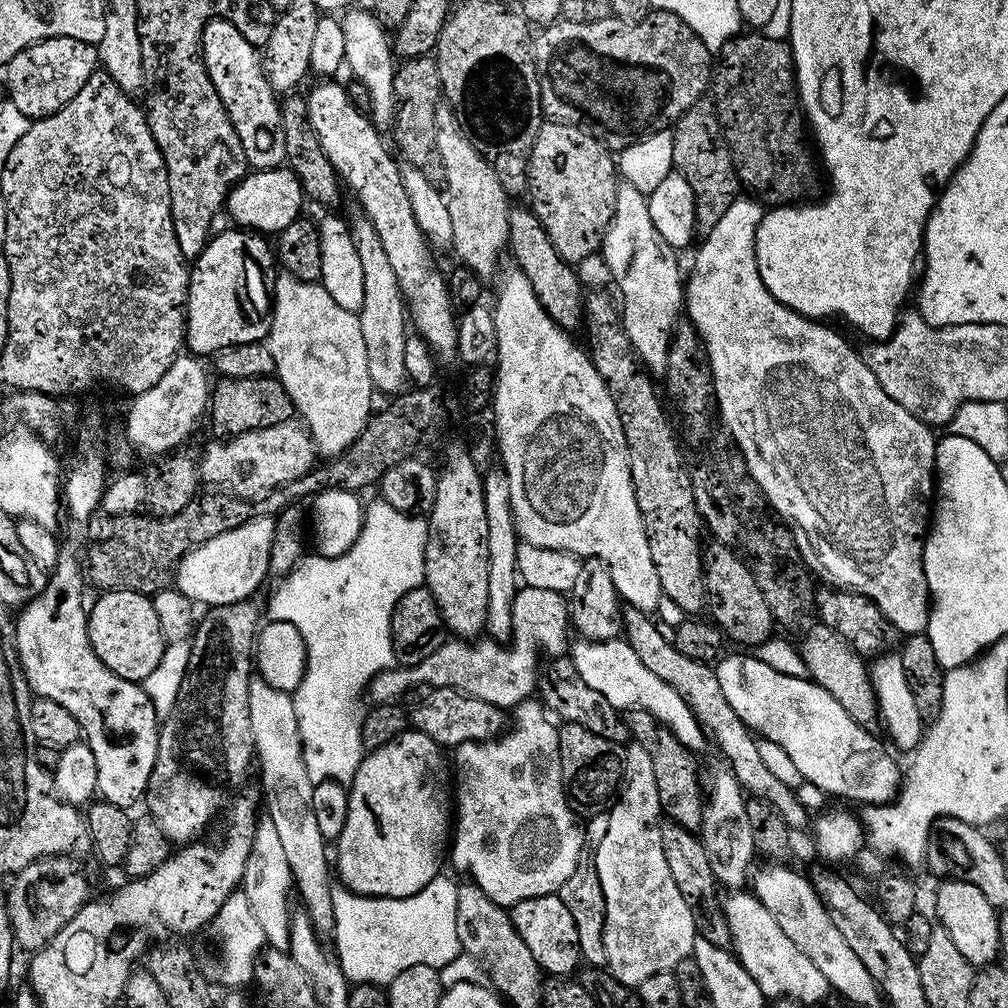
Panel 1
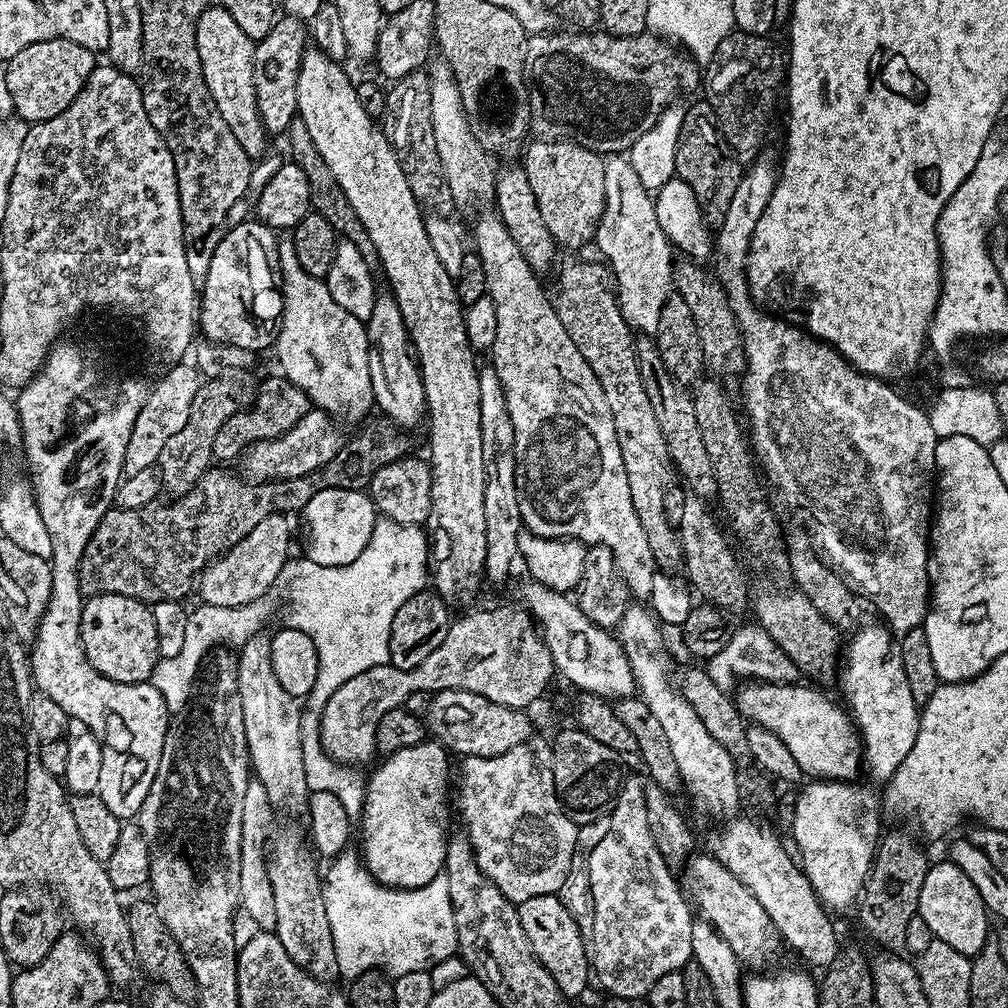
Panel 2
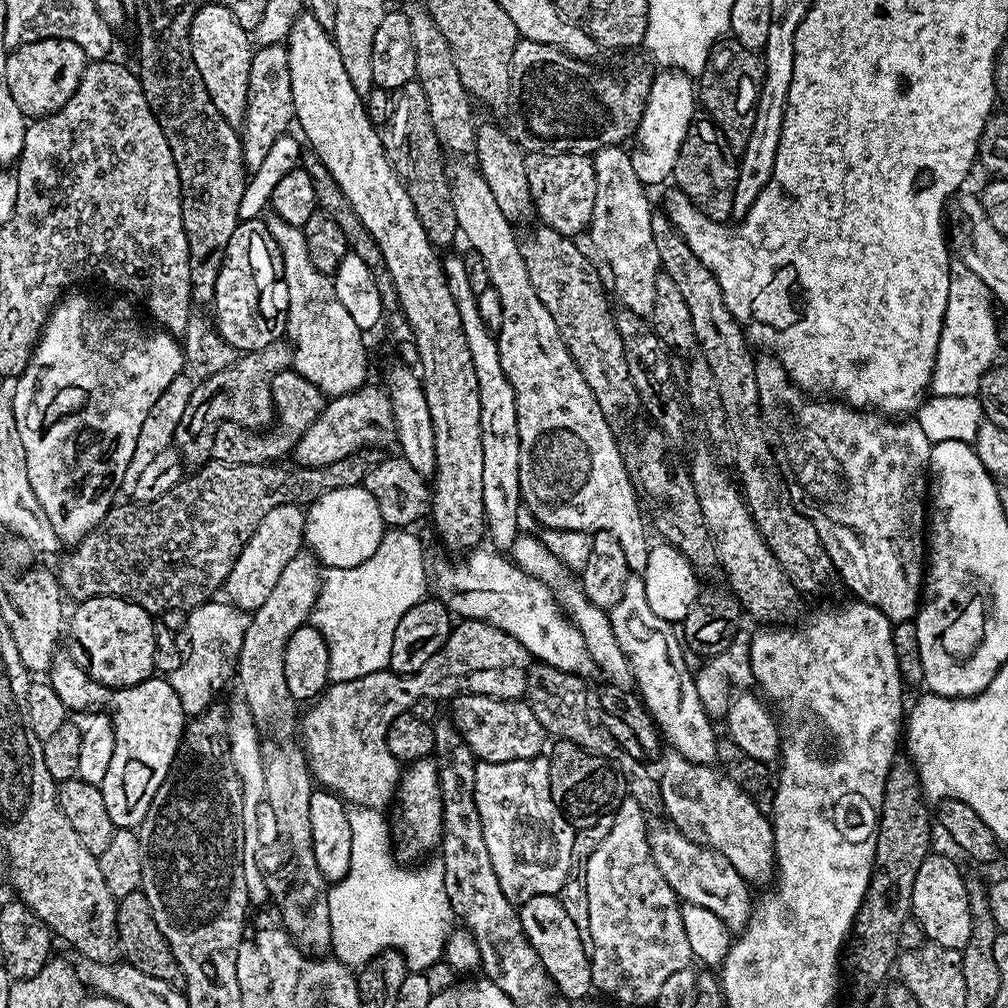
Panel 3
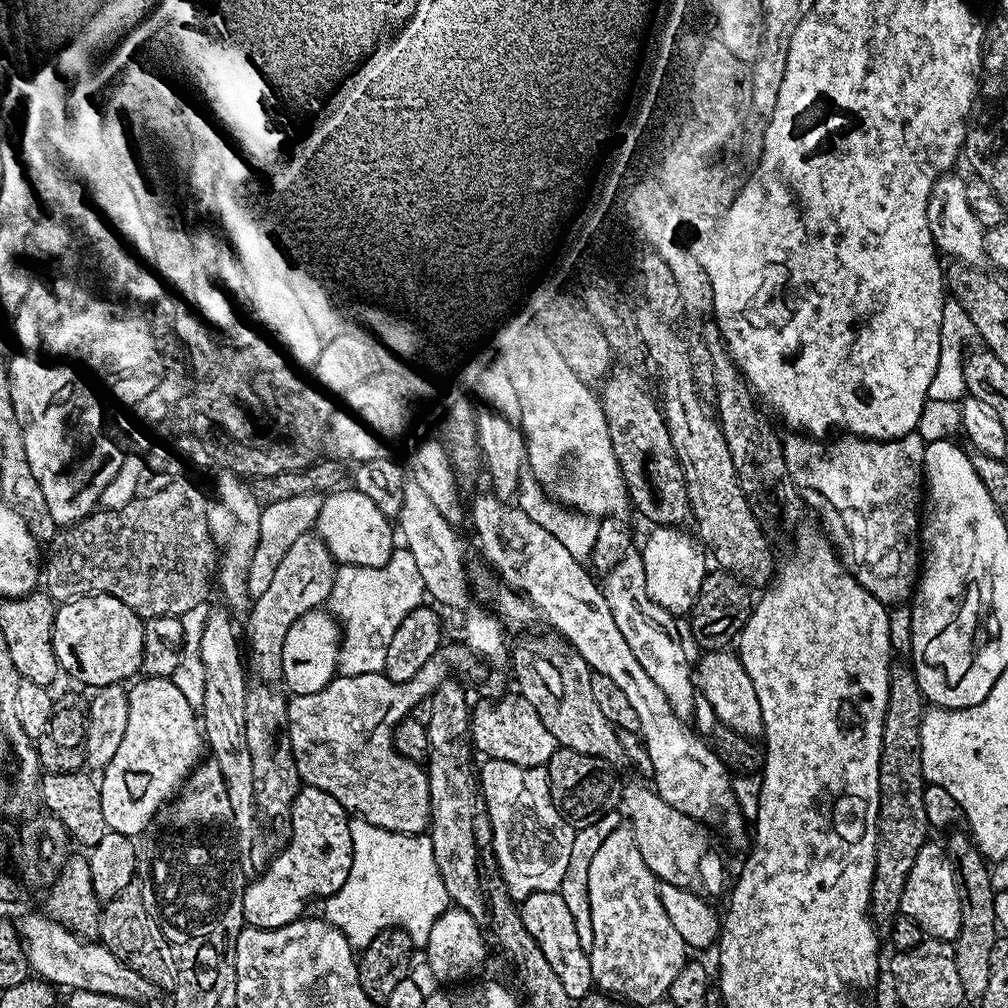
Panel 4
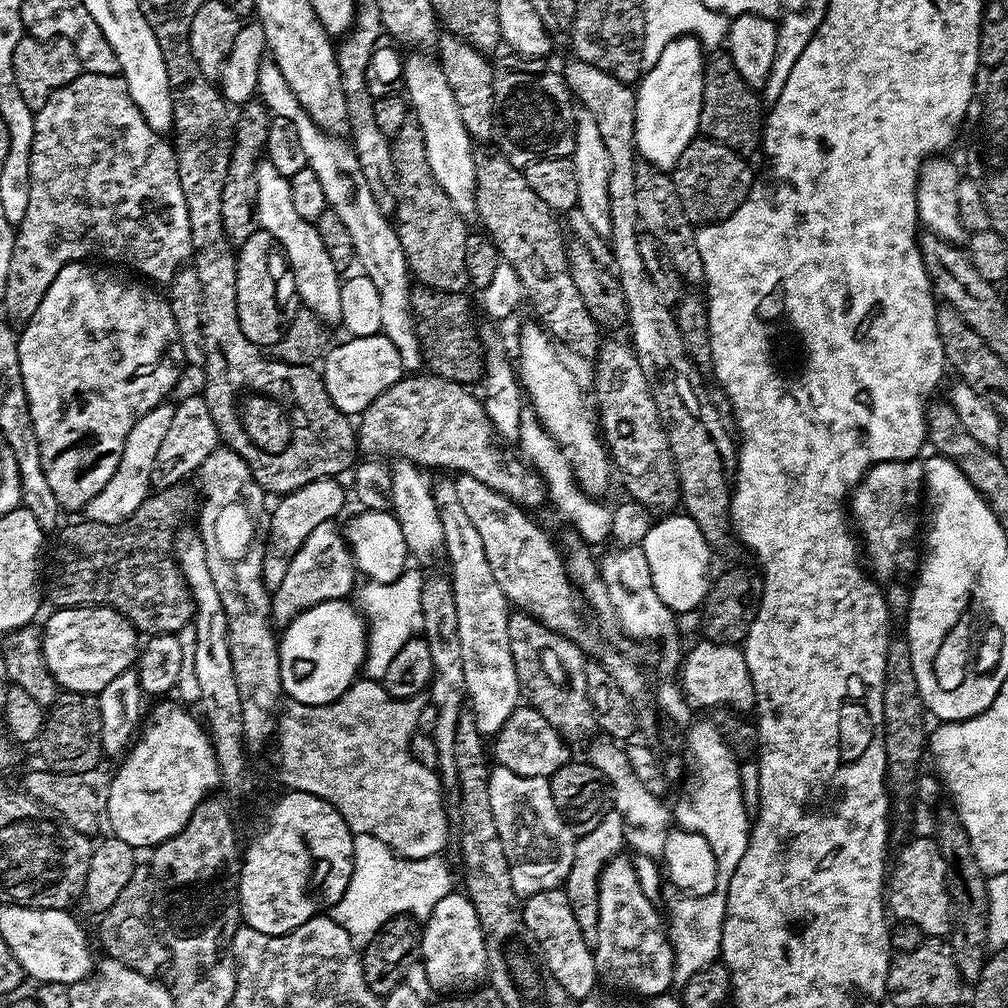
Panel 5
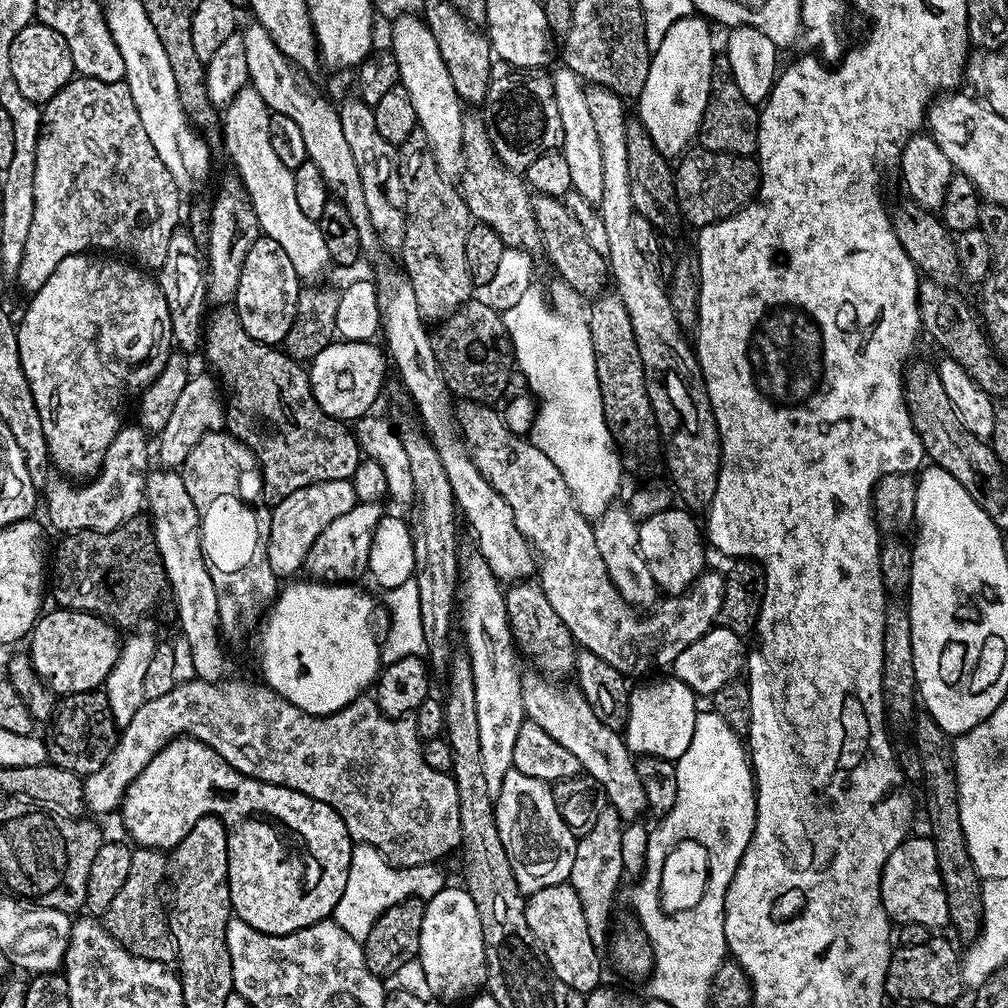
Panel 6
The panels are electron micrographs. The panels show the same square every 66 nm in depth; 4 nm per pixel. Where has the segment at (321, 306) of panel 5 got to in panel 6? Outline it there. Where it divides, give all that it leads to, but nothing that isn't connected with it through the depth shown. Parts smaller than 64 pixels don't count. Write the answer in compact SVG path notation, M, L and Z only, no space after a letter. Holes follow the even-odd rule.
M245 86L236 97L233 98L222 112L222 136L224 132L224 148L228 151L228 156L232 159L232 164L240 174L243 191L247 192L254 206L254 214L260 223L259 231L272 237L286 250L286 258L294 262L294 270L297 277L303 283L314 284L330 266L326 242L322 242L320 225L315 220L306 218L302 214L302 209L298 207L298 201L294 198L294 178L296 177L293 169L282 166L278 154L274 154L274 146L270 146L270 122L272 116L268 111L266 102L262 102L262 97L258 95L258 90L250 86Z

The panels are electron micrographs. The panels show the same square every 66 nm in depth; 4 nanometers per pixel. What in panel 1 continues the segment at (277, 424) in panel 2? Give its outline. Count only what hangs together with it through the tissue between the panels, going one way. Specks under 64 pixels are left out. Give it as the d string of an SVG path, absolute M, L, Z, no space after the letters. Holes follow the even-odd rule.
M272 376L258 378L220 378L210 392L210 416L212 432L216 438L240 436L243 432L269 428L278 422L293 419L294 409L291 398L280 381Z

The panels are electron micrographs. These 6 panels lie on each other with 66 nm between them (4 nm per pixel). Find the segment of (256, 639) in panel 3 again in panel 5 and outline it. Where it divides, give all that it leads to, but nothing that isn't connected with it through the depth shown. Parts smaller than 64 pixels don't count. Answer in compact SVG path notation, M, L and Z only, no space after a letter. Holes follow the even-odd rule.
M331 520L314 526L311 534L306 534L306 542L298 546L298 554L290 558L290 566L286 566L286 574L282 574L282 582L271 593L272 611L270 619L273 625L286 626L300 612L321 604L323 600L343 600L348 591L357 587L358 571L353 560L351 547L345 533L336 529Z

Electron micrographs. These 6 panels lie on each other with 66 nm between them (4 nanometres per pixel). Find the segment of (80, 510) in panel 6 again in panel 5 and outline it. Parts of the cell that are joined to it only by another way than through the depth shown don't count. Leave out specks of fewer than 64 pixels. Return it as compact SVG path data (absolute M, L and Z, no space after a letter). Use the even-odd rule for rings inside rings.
M165 402L138 418L138 422L134 422L114 478L110 478L110 482L106 482L106 486L102 486L102 490L98 490L94 498L90 498L90 502L82 510L83 519L103 524L120 524L130 518L130 514L134 514L138 506L142 506L144 499L150 495L149 477L153 475L152 467L158 458L158 446L162 446L162 438L166 438L166 430L170 430L175 409L175 403Z

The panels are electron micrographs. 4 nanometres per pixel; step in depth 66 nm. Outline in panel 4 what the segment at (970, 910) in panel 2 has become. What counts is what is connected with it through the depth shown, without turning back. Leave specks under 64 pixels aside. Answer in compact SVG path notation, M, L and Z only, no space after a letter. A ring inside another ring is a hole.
M929 842L918 850L910 878L906 878L906 890L902 890L900 911L922 926L925 937L933 940L955 941L962 926L962 906L958 898L958 886L954 866L950 862L943 843Z

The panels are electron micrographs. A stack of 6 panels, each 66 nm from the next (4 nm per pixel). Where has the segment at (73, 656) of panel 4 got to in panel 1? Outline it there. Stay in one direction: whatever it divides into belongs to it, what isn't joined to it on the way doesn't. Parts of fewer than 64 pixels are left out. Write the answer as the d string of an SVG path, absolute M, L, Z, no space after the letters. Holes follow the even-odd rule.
M104 590L99 593L96 601L91 601L87 609L88 637L94 654L98 654L100 661L114 674L118 674L127 680L142 682L148 674L153 673L154 668L162 661L166 641L162 634L162 626L158 622L158 614L152 605L152 596L134 590Z

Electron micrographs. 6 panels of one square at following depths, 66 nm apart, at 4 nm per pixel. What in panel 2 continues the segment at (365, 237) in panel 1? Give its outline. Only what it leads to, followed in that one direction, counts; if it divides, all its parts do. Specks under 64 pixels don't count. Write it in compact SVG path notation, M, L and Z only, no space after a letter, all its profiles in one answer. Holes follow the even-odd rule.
M391 291L379 293L374 302L373 313L366 321L369 344L369 372L375 407L402 430L412 430L426 416L424 383L420 377L420 366L410 347L408 331L398 310L398 302Z

